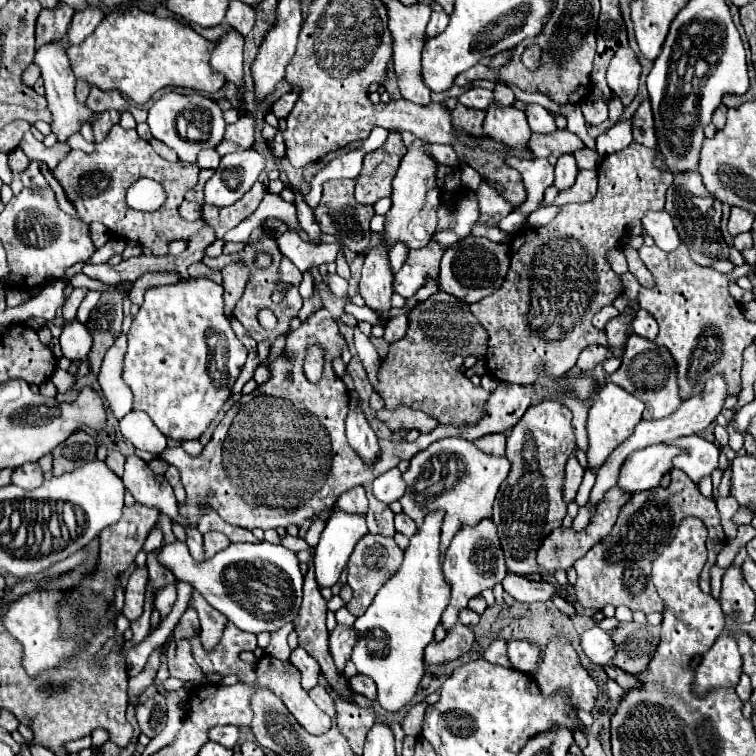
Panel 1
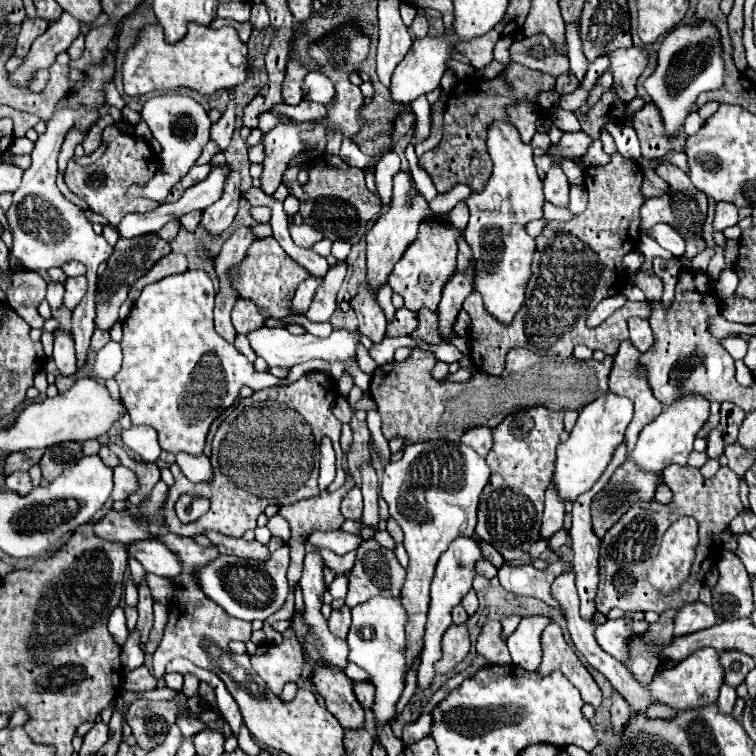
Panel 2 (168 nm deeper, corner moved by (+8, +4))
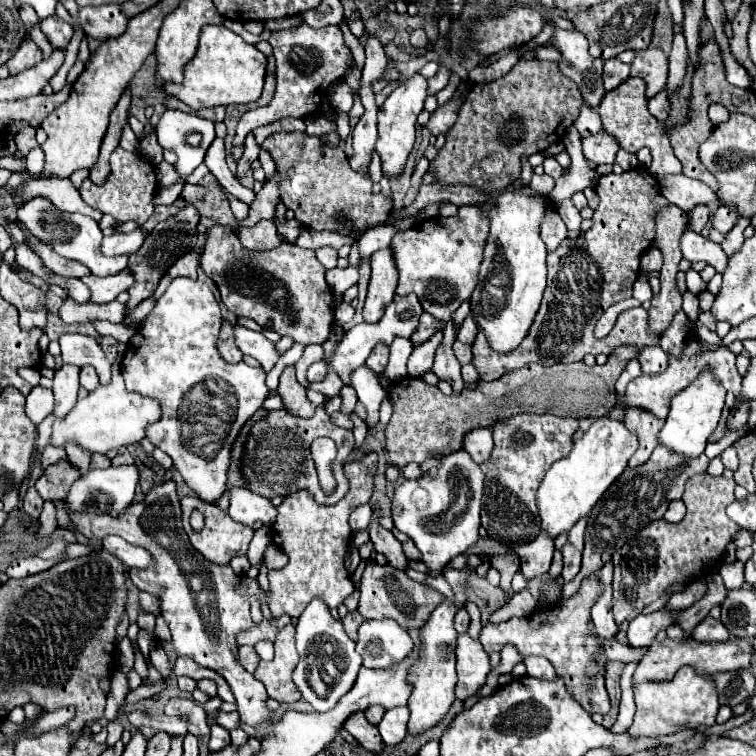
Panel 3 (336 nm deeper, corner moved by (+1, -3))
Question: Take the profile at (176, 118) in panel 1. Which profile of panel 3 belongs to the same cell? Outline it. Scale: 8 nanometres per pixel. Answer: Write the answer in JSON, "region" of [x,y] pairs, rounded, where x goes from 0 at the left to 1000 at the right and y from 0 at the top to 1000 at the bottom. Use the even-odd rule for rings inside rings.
{"region":[[[221,144],[221,147],[213,152],[213,157],[210,157],[208,168],[205,168],[205,176],[208,176],[210,192],[213,192],[216,197],[229,200],[229,202],[234,205],[231,226],[237,230],[237,238],[231,245],[226,245],[226,247],[213,247],[213,250],[208,253],[204,263],[205,271],[226,271],[226,269],[231,269],[231,263],[237,261],[239,250],[242,250],[242,246],[247,242],[245,237],[250,234],[250,229],[255,229],[258,221],[269,216],[271,202],[274,202],[279,187],[284,184],[284,171],[282,171],[282,163],[279,163],[276,157],[261,155],[261,152],[255,152],[255,149],[242,149],[242,147]]]}

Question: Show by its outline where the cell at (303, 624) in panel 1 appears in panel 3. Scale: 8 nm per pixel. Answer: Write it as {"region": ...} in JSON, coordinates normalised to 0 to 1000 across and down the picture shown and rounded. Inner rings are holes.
{"region":[[[470,940],[470,943],[454,956],[454,964],[462,967],[483,991],[496,993],[496,996],[501,996],[501,993],[507,991],[507,980],[504,980],[504,972],[501,972],[499,962],[491,959],[491,956],[483,951],[483,943],[480,943],[480,940]]]}

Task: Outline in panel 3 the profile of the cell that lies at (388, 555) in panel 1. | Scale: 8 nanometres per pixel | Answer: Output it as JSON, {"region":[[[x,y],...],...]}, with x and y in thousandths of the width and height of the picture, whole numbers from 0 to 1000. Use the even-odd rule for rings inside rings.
{"region":[[[496,742],[485,745],[475,782],[478,782],[478,790],[475,790],[472,808],[483,819],[520,816],[536,832],[554,829],[554,824],[562,824],[567,811],[578,803],[578,798],[583,792],[583,787],[575,779],[565,782],[565,776],[560,776],[560,771],[549,771],[544,763],[538,763],[536,755],[515,750],[515,747],[501,747]]]}

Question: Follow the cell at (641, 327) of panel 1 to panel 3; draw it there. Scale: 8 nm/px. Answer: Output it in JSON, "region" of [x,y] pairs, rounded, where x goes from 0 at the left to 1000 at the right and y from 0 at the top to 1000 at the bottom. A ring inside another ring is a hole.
{"region":[[[872,456],[851,459],[845,464],[845,480],[853,496],[869,496],[872,491],[880,491],[882,485],[882,470]]]}

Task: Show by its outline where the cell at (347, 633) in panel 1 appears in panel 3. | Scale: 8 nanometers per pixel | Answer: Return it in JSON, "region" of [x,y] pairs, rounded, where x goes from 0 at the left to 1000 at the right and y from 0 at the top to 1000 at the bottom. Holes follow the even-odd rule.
{"region":[[[462,808],[462,811],[451,819],[451,824],[454,824],[454,829],[456,829],[456,837],[459,837],[467,848],[472,848],[472,832],[475,832],[475,827],[480,824],[478,811],[475,811],[475,808]]]}

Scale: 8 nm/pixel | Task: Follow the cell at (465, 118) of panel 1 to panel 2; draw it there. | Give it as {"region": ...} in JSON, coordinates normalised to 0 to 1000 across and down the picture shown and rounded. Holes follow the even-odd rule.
{"region":[[[675,82],[664,101],[651,106],[622,101],[608,106],[608,111],[598,119],[590,146],[587,146],[587,180],[579,196],[563,201],[553,209],[553,220],[566,228],[577,251],[595,254],[603,243],[622,246],[624,254],[638,254],[648,230],[651,212],[643,198],[643,175],[656,159],[675,159],[672,143],[685,138],[688,132],[712,135],[714,122],[730,122],[735,111],[733,101],[725,101],[712,93],[701,93],[690,85]]]}

